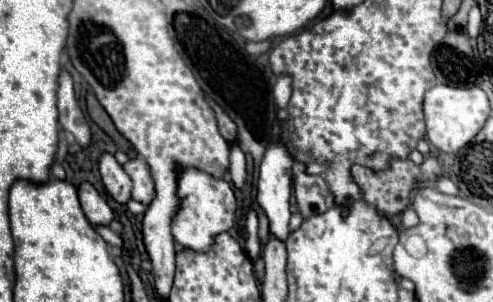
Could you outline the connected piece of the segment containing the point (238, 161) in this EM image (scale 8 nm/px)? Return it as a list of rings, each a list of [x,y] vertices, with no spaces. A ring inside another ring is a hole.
[[[231,145],[231,157],[229,157],[229,171],[231,171],[231,177],[233,177],[233,183],[235,187],[241,189],[243,181],[245,181],[245,153],[239,149],[239,145]]]

